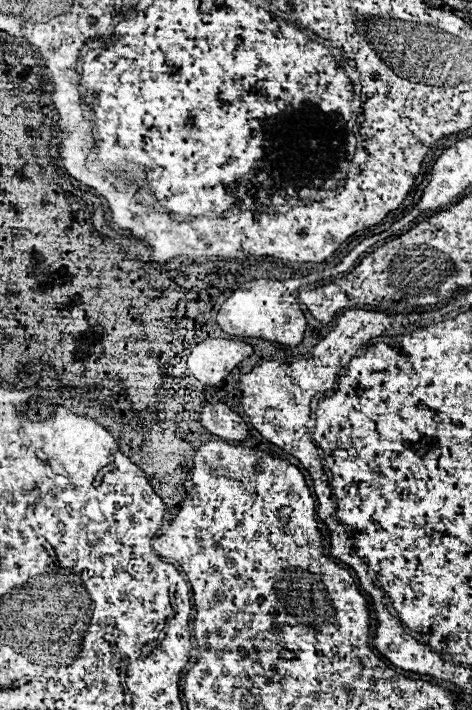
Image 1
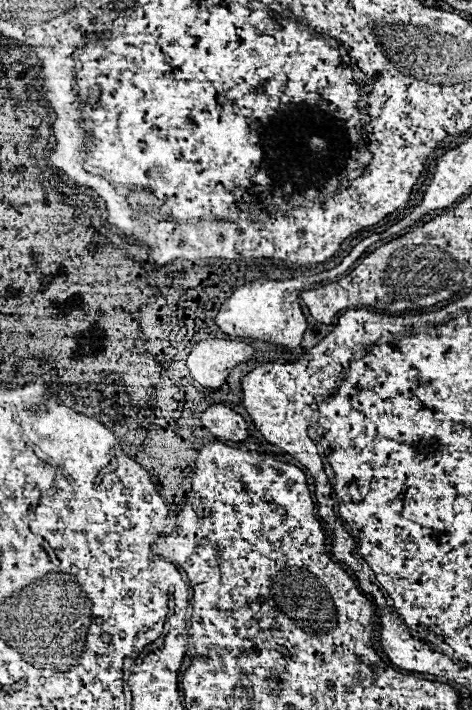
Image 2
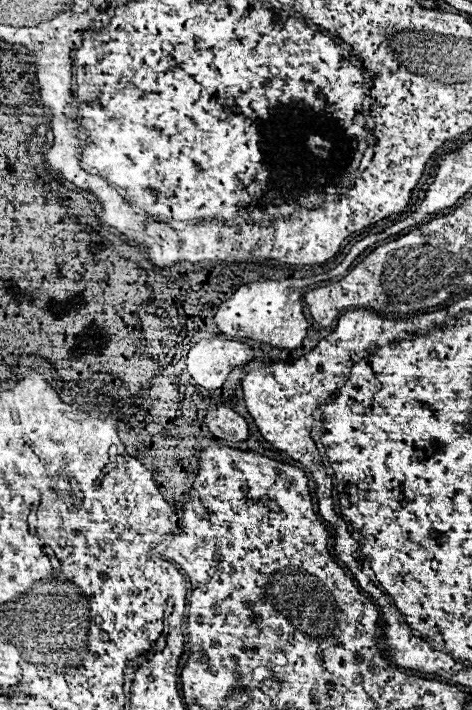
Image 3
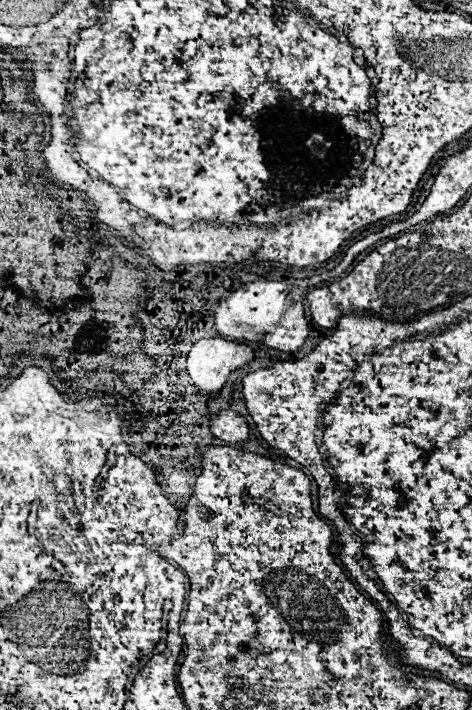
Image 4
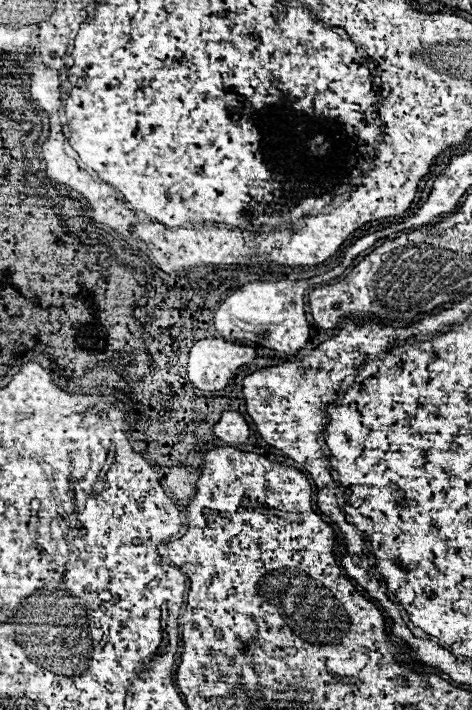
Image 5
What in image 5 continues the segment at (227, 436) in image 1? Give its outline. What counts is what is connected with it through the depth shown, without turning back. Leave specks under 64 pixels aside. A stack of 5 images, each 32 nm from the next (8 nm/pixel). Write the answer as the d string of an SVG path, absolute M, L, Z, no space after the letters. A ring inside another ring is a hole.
M226 410L220 414L220 420L214 424L212 432L228 442L228 444L242 444L248 440L248 434L250 434L250 428L246 424L246 420L238 414L238 412L232 412L232 410Z

